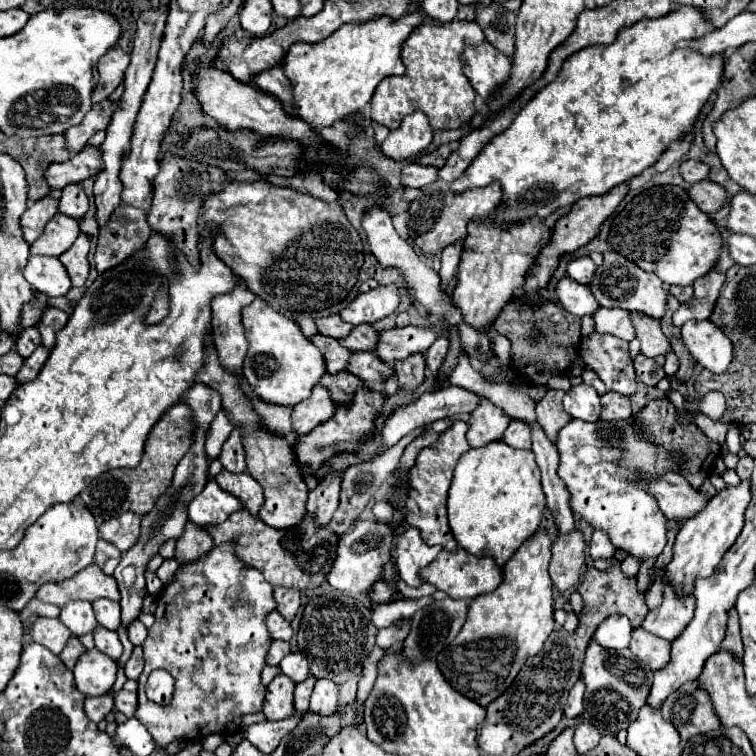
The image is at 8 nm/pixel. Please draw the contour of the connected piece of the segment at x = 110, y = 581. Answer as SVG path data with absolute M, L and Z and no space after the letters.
M90 564L86 570L74 574L72 580L64 580L60 584L44 584L38 590L36 598L62 608L70 600L88 600L88 602L96 602L100 598L120 600L120 592L112 576L104 574L98 564Z

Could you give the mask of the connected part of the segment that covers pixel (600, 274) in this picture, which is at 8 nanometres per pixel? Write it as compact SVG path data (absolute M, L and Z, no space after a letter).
M616 252L604 254L604 264L596 270L594 282L590 284L592 294L604 308L622 308L628 312L644 312L652 318L662 318L666 312L666 290L658 276L640 270L636 264Z

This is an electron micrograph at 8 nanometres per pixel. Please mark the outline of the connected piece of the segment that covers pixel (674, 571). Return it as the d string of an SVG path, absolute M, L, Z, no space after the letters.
M742 480L738 486L726 486L724 490L720 490L714 498L708 500L700 516L692 516L692 520L686 520L680 526L674 542L674 558L666 566L666 576L676 590L690 592L694 590L696 576L708 578L714 574L724 552L736 542L738 532L744 526L744 512L748 502L750 502L750 482Z

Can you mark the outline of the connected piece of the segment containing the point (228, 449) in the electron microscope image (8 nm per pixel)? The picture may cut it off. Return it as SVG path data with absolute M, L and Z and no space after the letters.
M236 428L232 430L232 434L228 436L228 440L222 446L222 454L218 456L218 460L222 462L222 468L228 472L240 474L246 470L244 448L242 448L242 432L236 432Z

